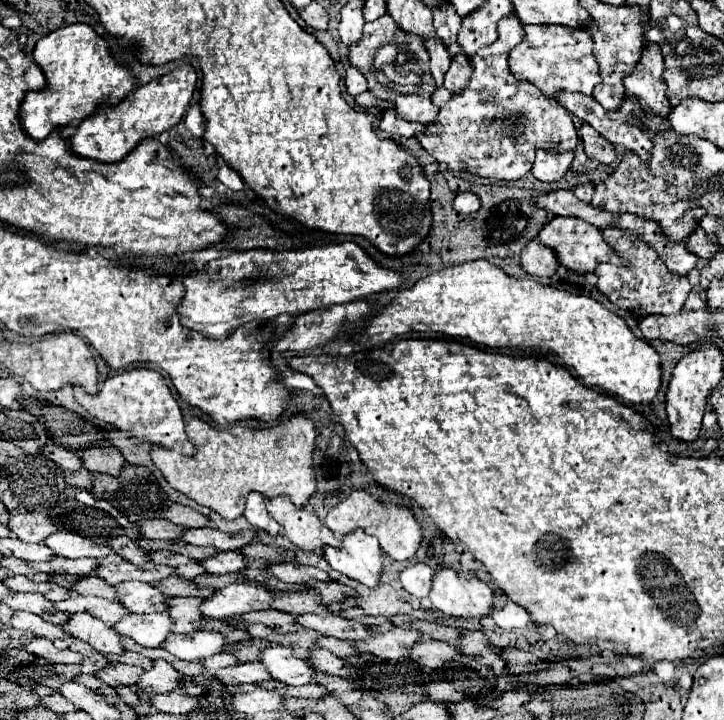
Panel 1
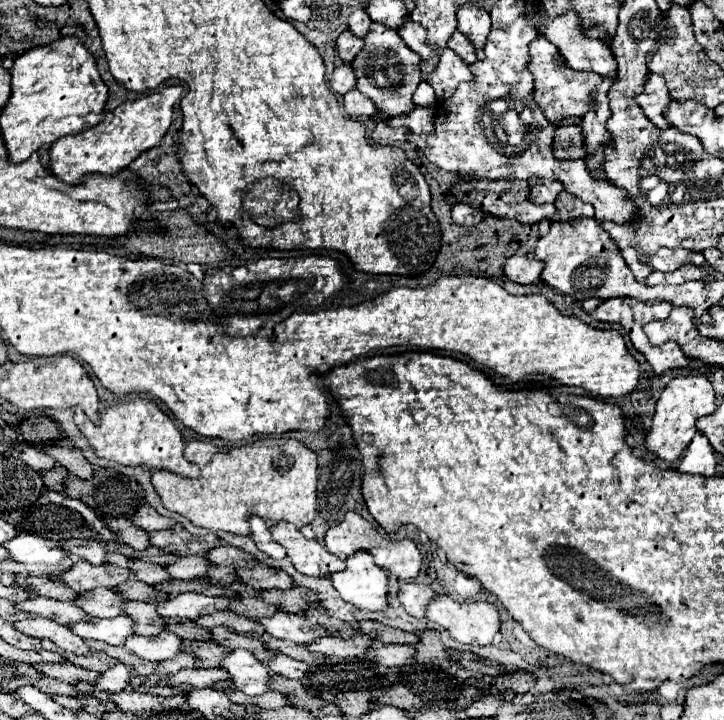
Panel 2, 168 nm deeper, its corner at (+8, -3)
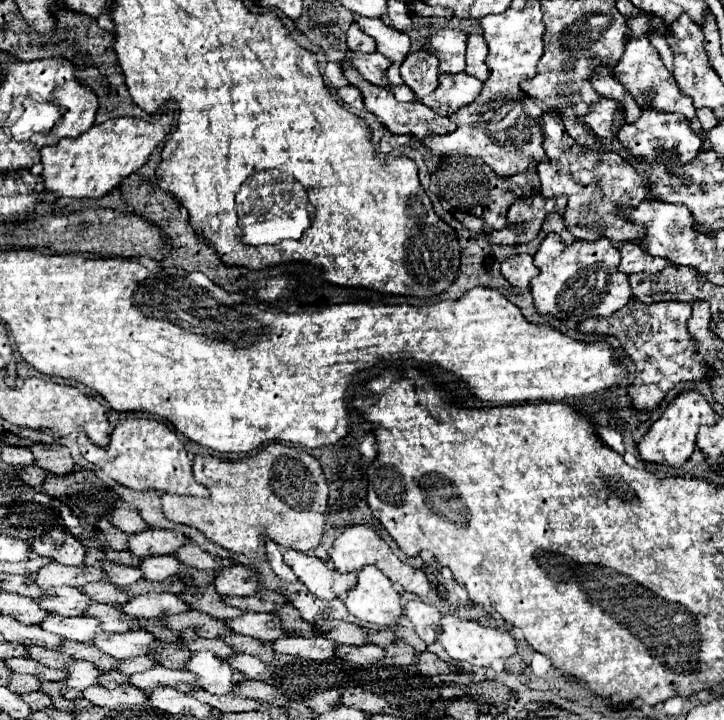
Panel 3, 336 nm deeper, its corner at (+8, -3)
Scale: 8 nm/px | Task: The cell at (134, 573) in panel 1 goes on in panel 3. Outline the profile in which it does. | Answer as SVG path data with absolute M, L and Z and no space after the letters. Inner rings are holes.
M50 562L44 568L38 570L38 574L32 576L38 586L44 590L58 588L58 586L84 586L90 582L98 582L104 578L102 568L94 566L64 566Z

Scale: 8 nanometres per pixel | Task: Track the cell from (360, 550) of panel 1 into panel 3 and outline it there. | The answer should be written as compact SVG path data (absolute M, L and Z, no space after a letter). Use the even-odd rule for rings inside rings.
M364 566L356 576L358 582L348 590L344 600L348 612L362 622L396 626L402 616L402 604L392 582L372 566Z

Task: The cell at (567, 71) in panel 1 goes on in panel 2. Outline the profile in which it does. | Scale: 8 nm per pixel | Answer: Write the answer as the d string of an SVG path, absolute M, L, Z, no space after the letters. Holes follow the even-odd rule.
M540 36L532 42L530 52L532 52L530 72L534 74L534 96L536 96L536 102L540 104L546 120L560 124L566 118L582 118L590 110L592 96L594 96L598 84L602 82L602 78L592 76L592 72L588 74L588 72L570 70L566 64L558 62L558 58L560 58L558 48L544 36Z

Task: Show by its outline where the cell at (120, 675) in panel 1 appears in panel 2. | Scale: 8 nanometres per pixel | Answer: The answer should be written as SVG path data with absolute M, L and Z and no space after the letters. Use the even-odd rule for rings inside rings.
M34 664L34 668L44 676L50 676L50 678L58 678L62 682L68 682L68 684L78 684L78 682L88 682L92 684L92 680L96 680L98 672L92 672L92 670L84 670L80 666L74 666L74 664Z

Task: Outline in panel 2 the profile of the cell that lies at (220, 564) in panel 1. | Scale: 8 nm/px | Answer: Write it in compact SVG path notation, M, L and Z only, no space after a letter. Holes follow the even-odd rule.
M186 556L186 558L178 558L174 564L166 566L166 572L170 578L196 578L196 576L204 576L204 572L210 568L210 562L206 560L206 556Z

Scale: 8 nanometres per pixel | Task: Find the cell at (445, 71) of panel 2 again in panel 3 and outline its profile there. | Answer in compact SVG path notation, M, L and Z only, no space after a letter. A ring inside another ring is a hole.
M466 72L440 74L436 90L424 98L424 104L440 116L450 116L458 108L476 100L480 90L482 80L476 80L476 76L468 76Z

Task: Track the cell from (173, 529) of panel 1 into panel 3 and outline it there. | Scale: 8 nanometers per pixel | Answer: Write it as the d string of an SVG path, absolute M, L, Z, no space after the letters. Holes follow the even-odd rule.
M106 518L98 520L96 522L98 530L104 534L104 538L108 540L108 544L114 548L114 550L126 550L128 546L128 534L126 532L120 532L116 526L112 526Z

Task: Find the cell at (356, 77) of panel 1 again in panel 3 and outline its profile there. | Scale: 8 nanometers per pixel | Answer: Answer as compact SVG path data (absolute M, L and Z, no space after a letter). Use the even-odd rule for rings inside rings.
M328 62L328 64L326 64L324 74L326 74L326 78L332 82L332 86L334 86L334 88L348 86L348 78L344 76L344 70L340 68L340 64L336 64L336 62Z

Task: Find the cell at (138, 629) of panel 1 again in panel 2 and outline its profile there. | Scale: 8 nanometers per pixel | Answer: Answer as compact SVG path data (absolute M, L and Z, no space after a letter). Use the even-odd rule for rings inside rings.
M116 616L116 618L108 618L108 620L100 620L100 618L88 618L88 620L80 620L76 624L68 624L68 628L84 638L84 640L102 640L106 644L124 644L124 640L134 634L132 632L132 620L128 620L128 616Z

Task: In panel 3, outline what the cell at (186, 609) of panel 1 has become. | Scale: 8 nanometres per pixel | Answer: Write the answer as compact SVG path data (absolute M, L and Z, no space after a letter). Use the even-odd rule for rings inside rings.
M92 604L86 612L86 616L94 616L102 622L102 630L104 632L128 632L134 628L134 618L132 616L124 616L124 612L120 612L120 606L116 604Z

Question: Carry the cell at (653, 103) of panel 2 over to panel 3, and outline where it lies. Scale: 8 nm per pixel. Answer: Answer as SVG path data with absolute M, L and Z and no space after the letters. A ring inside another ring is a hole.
M644 108L642 116L640 116L640 120L636 120L636 124L624 124L624 128L620 128L618 140L630 150L632 156L644 156L644 158L652 160L656 154L656 146L666 146L666 148L676 148L680 154L684 154L684 160L680 160L680 162L688 162L702 148L702 138L688 126L690 124L684 124L684 120L680 120L680 116L676 116L676 114L666 114L666 112L656 112L656 110Z

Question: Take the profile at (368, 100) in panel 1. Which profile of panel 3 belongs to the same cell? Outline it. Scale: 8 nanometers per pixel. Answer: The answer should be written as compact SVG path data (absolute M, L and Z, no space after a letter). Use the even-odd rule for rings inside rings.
M354 86L340 88L340 90L338 90L338 96L340 96L340 100L342 100L346 106L350 106L352 110L364 110L364 100L362 100L362 94L360 94L358 88L354 88Z

